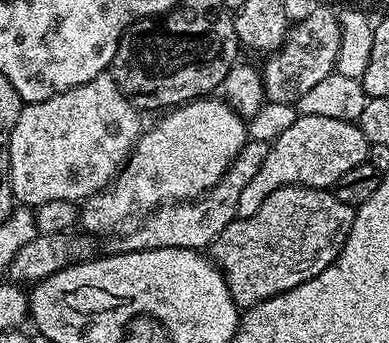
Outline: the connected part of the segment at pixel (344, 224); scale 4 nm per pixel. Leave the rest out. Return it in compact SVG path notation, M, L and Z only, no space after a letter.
M287 185L274 191L274 195L270 195L270 199L266 199L266 203L262 203L254 215L237 216L235 221L231 221L226 231L222 231L222 235L218 235L212 242L210 257L216 268L223 273L236 306L241 310L253 309L274 295L282 295L322 275L322 271L334 264L336 256L343 251L355 218L356 209L342 203L335 192L311 189L305 185Z

